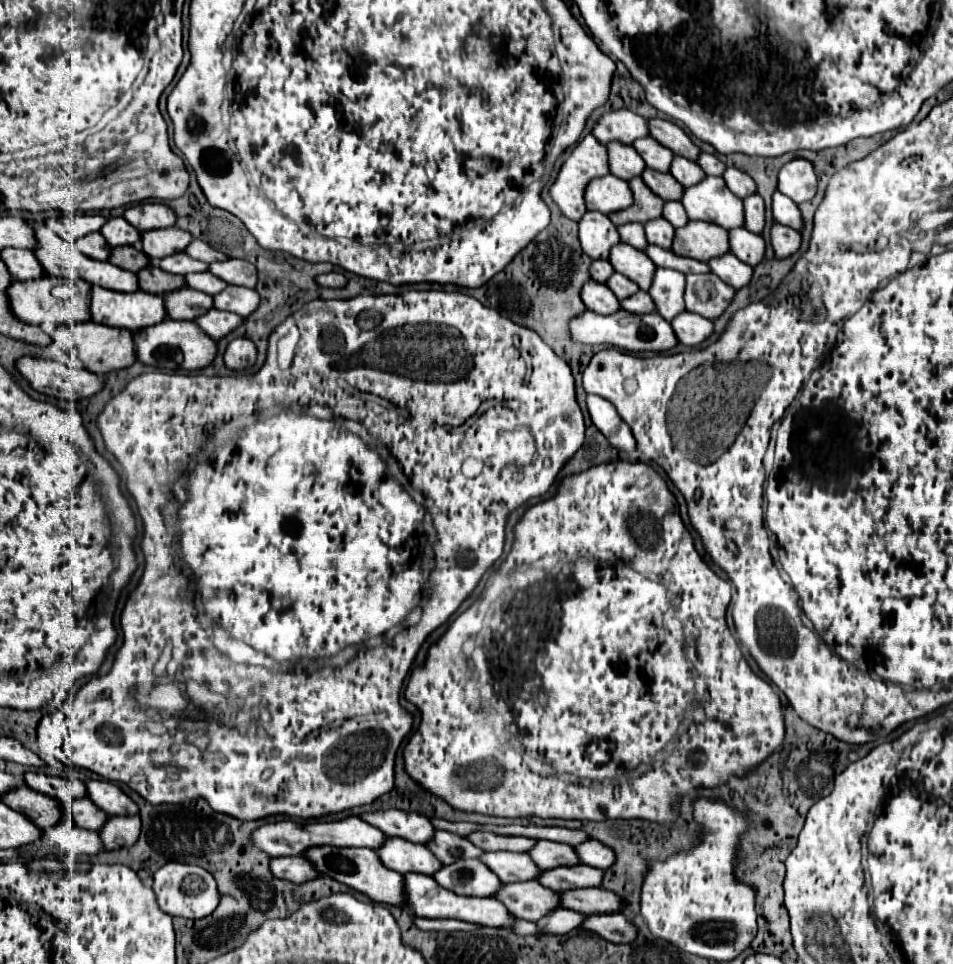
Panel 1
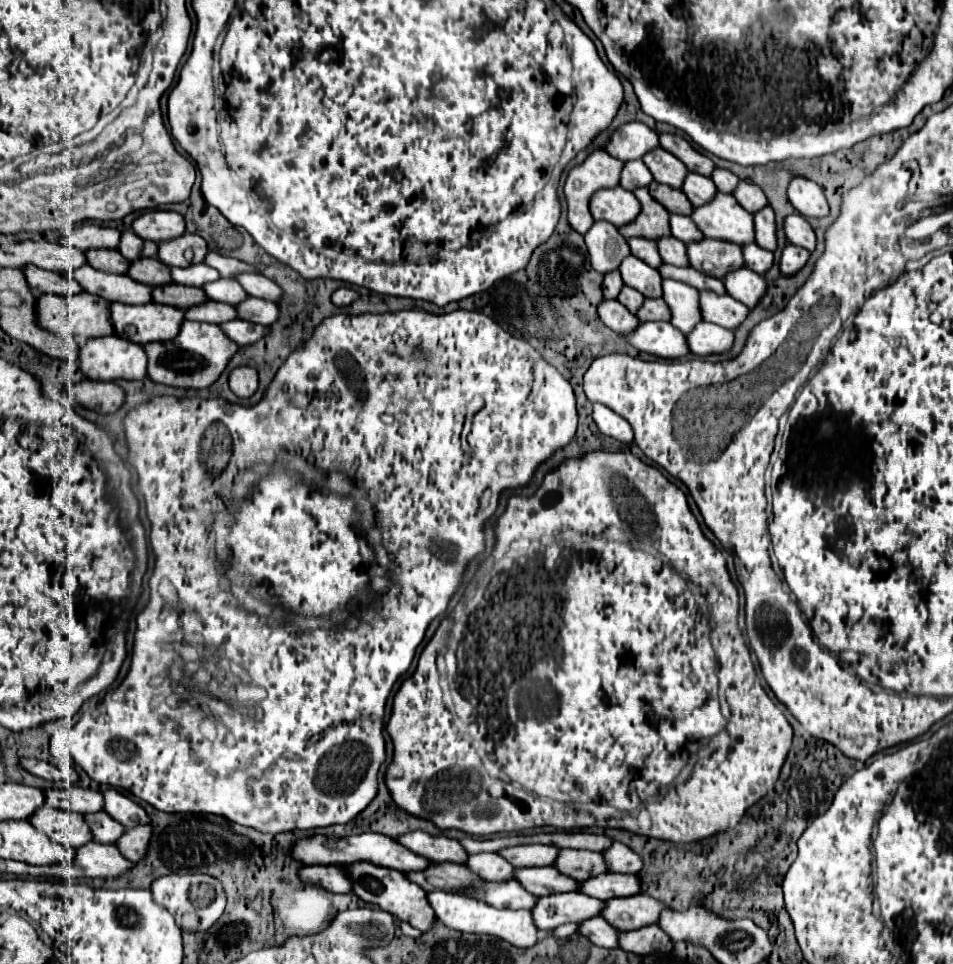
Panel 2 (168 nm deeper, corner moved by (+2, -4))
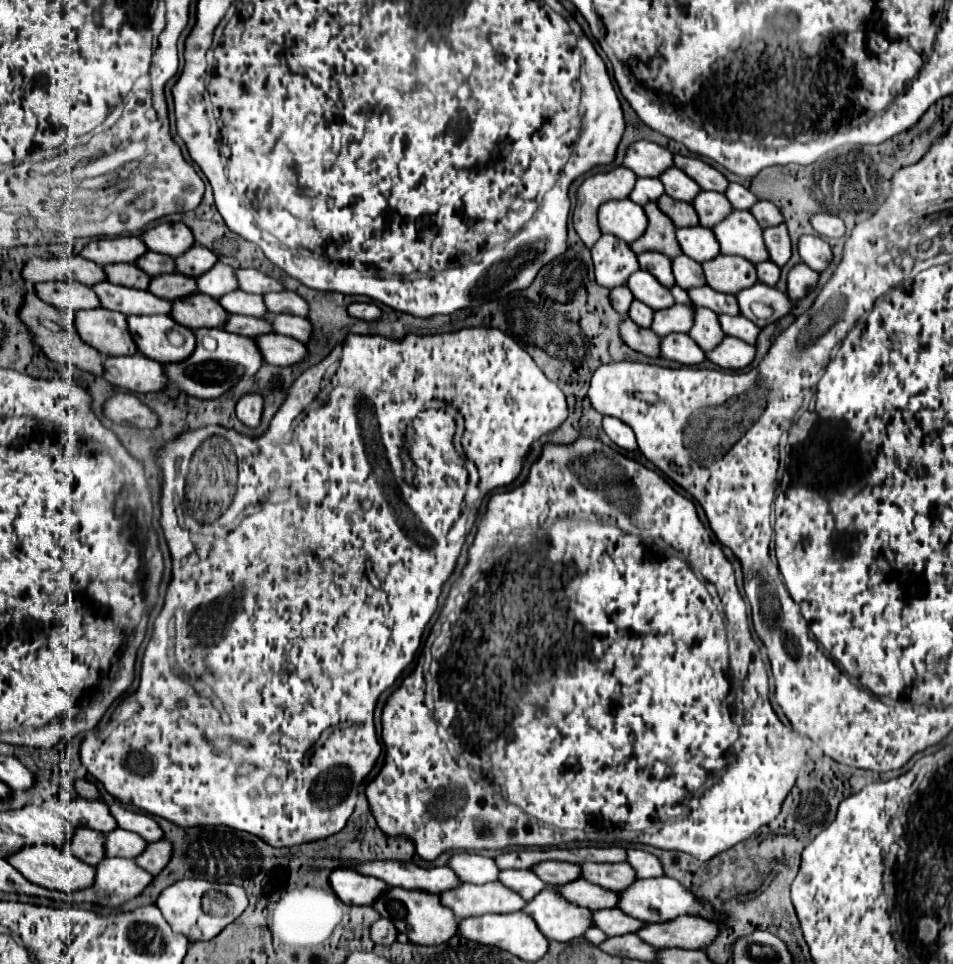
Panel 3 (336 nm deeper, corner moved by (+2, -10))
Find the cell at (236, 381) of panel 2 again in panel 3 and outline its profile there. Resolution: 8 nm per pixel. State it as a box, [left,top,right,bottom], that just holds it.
[236,394,262,428]

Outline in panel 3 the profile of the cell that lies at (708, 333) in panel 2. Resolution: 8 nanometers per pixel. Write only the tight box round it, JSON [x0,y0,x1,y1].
[706,336,756,370]

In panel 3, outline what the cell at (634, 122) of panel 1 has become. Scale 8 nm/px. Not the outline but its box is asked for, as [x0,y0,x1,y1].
[624,142,674,178]

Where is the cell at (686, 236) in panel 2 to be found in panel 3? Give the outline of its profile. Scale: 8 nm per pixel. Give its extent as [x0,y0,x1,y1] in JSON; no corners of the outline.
[676,226,720,264]

